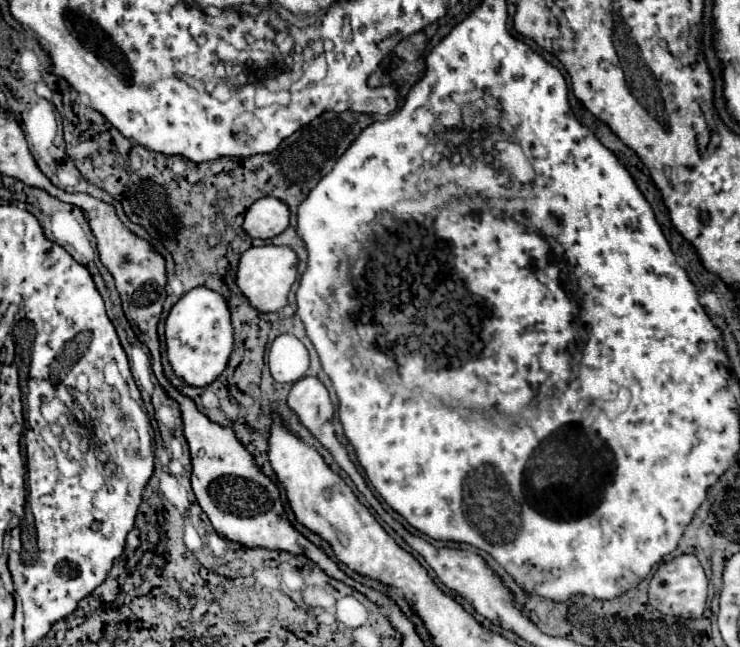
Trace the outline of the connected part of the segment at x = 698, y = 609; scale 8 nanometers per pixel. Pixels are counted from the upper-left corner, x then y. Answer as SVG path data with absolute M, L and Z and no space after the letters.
M679 555L669 561L663 561L649 583L649 603L665 615L683 619L701 617L705 611L705 601L707 601L707 577L695 555Z

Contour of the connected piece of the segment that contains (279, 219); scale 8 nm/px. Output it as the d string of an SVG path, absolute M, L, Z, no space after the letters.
M263 197L255 201L247 215L243 229L257 239L271 239L289 227L289 207L277 197Z

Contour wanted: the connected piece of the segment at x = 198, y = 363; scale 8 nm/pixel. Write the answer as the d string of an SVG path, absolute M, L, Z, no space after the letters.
M195 287L185 293L167 315L165 341L177 377L193 387L213 383L223 373L233 347L233 325L225 297L209 287Z

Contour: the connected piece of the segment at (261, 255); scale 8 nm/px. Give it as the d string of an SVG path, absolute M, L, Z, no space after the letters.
M263 245L263 247L251 247L247 249L241 259L239 259L239 269L237 269L237 283L243 295L247 295L249 303L263 311L279 311L287 305L287 295L297 279L297 255L291 247L287 245Z

